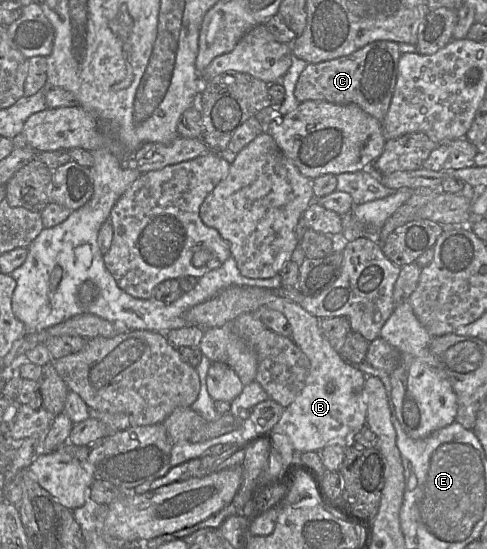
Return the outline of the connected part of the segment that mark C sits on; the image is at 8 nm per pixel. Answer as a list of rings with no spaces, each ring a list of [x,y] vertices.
[[[381,40],[369,43],[347,56],[320,63],[308,63],[296,83],[295,98],[299,103],[326,101],[335,104],[355,104],[382,122],[395,90],[400,56],[398,43]]]

